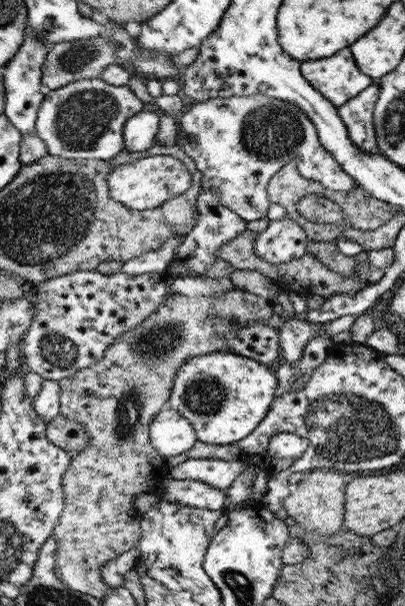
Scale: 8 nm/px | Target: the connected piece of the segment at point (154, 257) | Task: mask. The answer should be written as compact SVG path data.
M171 236L165 240L161 248L147 252L137 258L126 261L122 265L121 272L139 275L144 273L165 272L176 257L176 248L181 243L179 236Z

